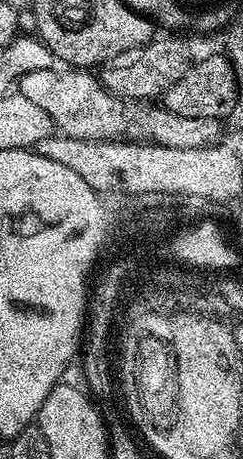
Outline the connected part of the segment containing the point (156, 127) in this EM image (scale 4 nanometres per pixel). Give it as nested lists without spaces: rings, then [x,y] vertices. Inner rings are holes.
[[[40,69],[21,76],[16,87],[20,95],[50,116],[53,126],[61,134],[78,140],[157,143],[178,152],[209,147],[225,134],[226,127],[221,120],[214,117],[178,117],[178,113],[152,101],[120,99],[106,90],[103,82],[93,75],[84,69]]]

